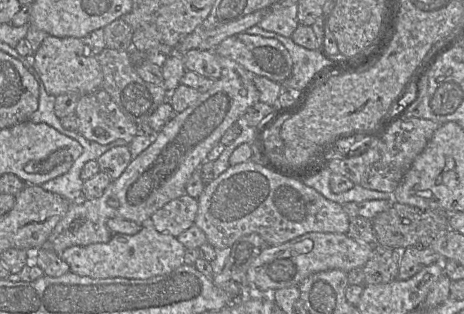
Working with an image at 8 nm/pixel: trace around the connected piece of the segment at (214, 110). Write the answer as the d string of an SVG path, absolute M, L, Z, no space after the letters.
M217 56L217 61L222 73L213 87L201 93L184 111L175 113L154 142L131 161L123 174L109 184L102 196L82 198L71 203L65 216L48 237L47 246L61 256L65 249L72 246L107 243L113 235L106 225L109 219L120 218L140 224L169 201L186 194L187 181L207 160L211 149L249 107L260 101L259 92L252 80L252 75L255 74L229 58Z

